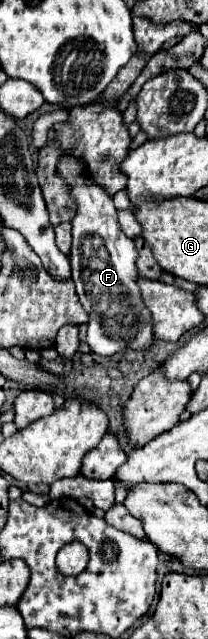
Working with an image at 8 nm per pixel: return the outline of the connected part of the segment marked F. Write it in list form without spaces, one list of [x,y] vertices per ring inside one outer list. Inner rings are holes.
[[[63,153],[57,163],[57,171],[61,173],[63,181],[69,181],[73,185],[73,201],[77,201],[77,213],[73,217],[73,247],[71,247],[71,277],[77,287],[77,295],[85,311],[91,315],[89,319],[89,331],[87,331],[87,343],[93,353],[97,355],[115,355],[123,347],[131,349],[147,349],[153,341],[153,329],[151,329],[151,317],[145,309],[139,287],[135,283],[137,267],[137,251],[135,245],[125,233],[121,233],[119,221],[117,221],[117,209],[113,205],[113,199],[101,185],[93,185],[89,177],[83,177],[81,173],[83,161],[77,161],[77,157]],[[91,245],[101,245],[101,251],[97,253]]]

